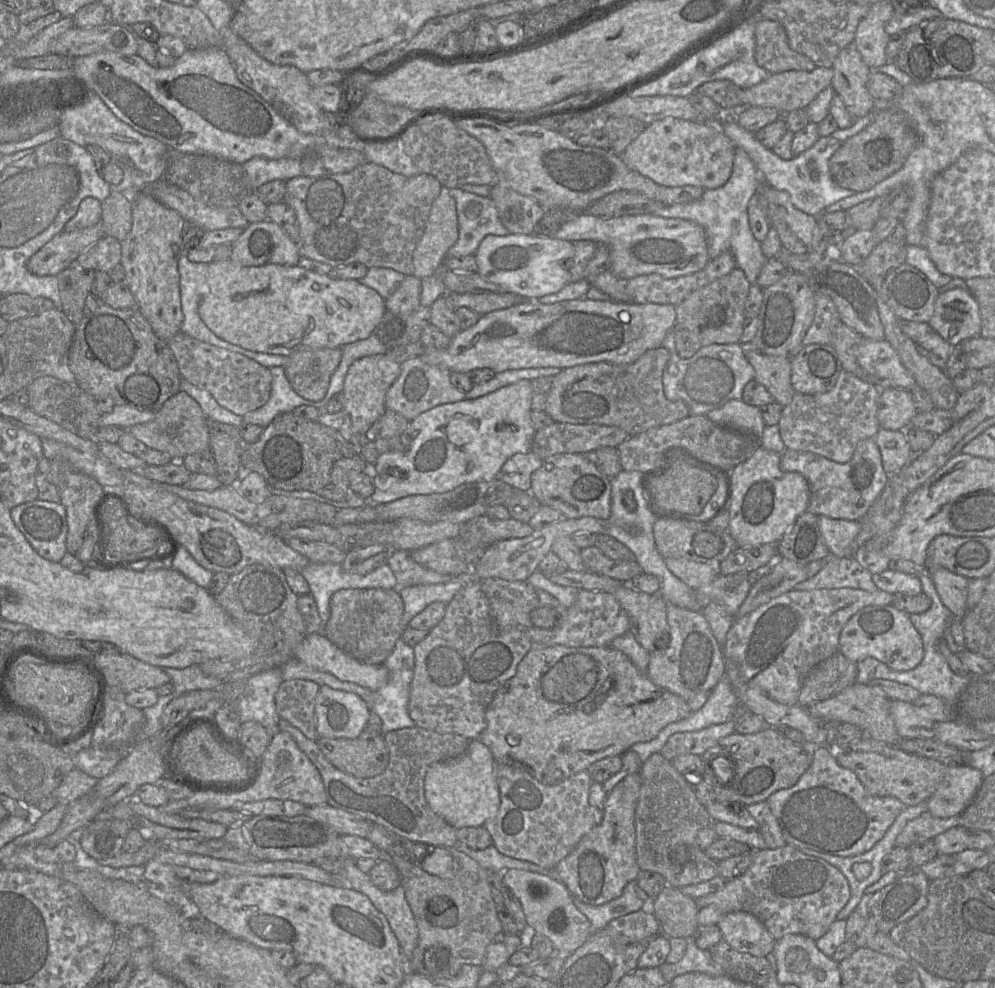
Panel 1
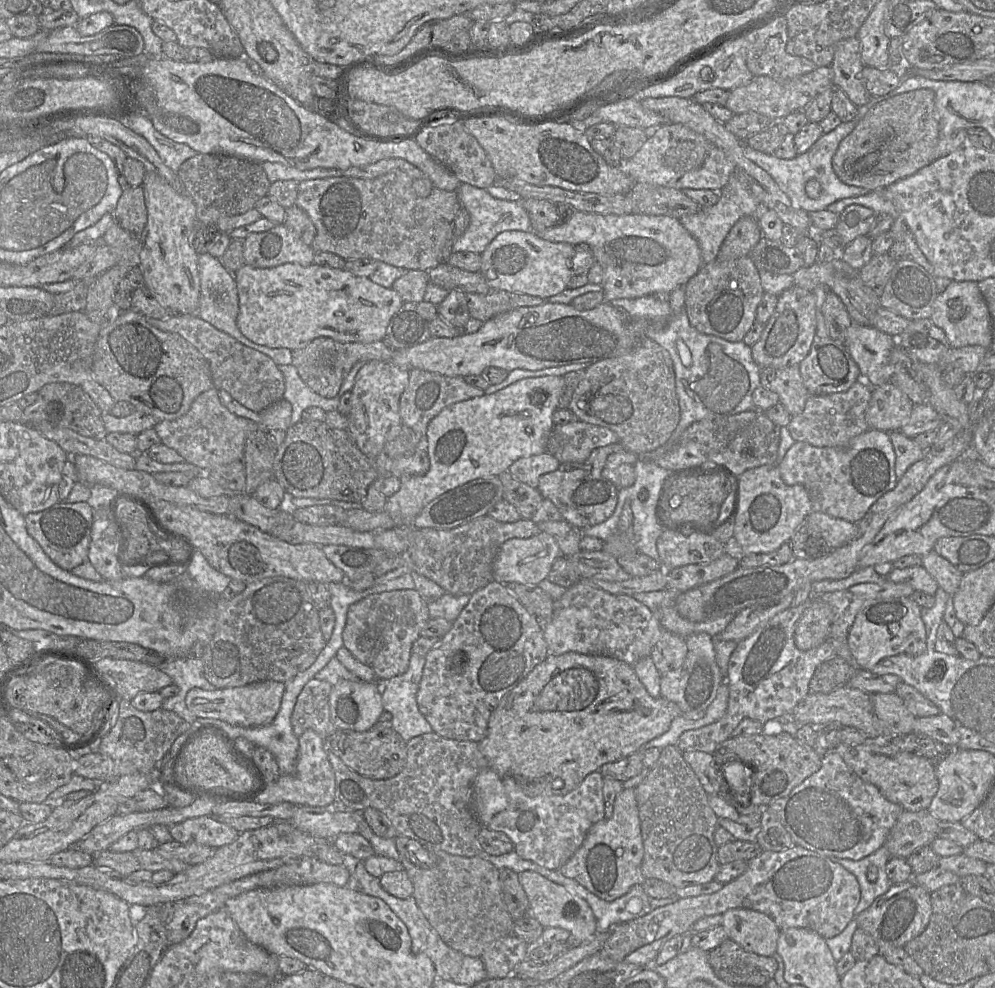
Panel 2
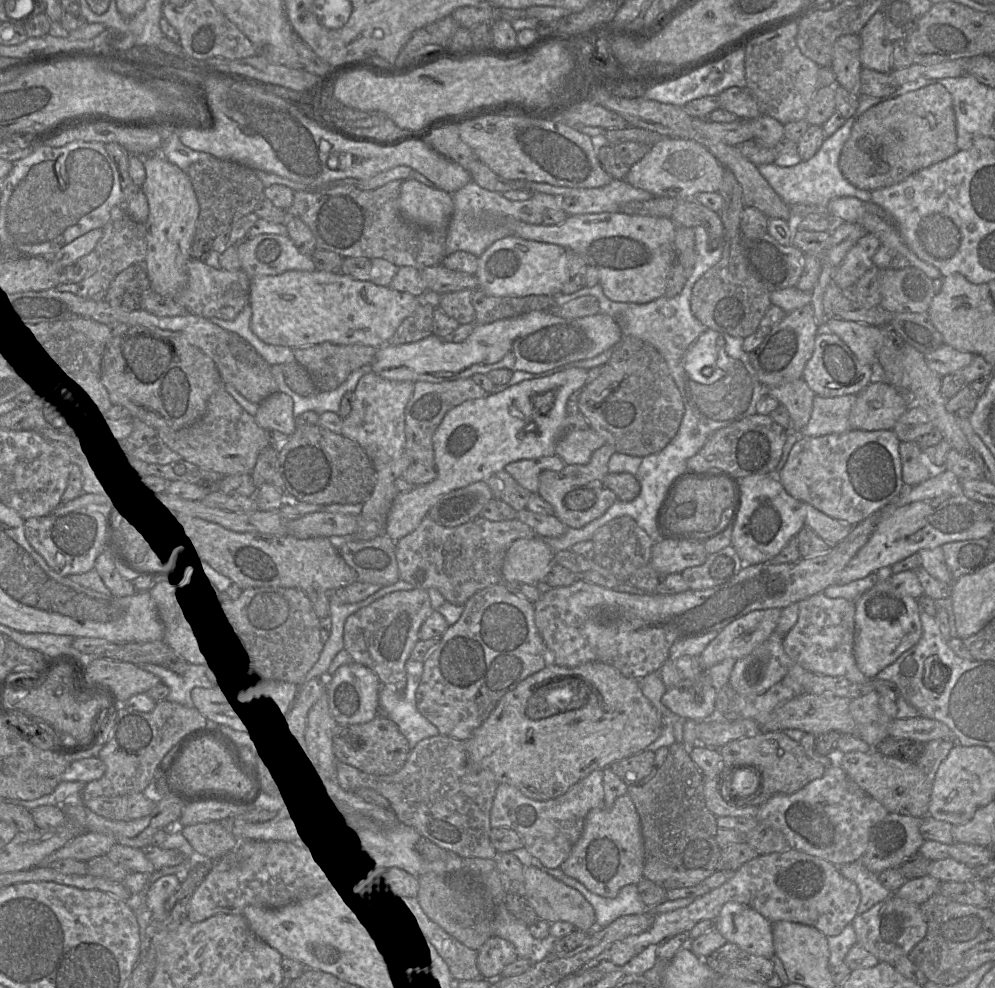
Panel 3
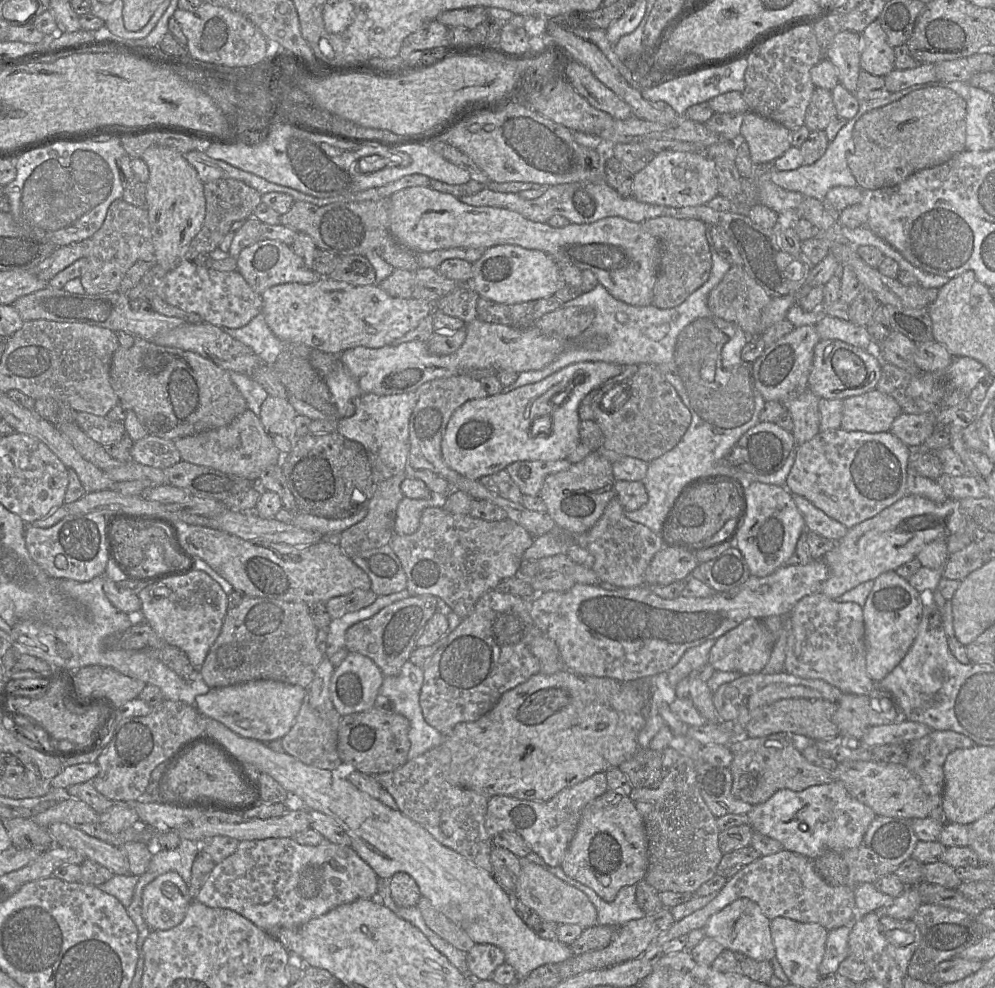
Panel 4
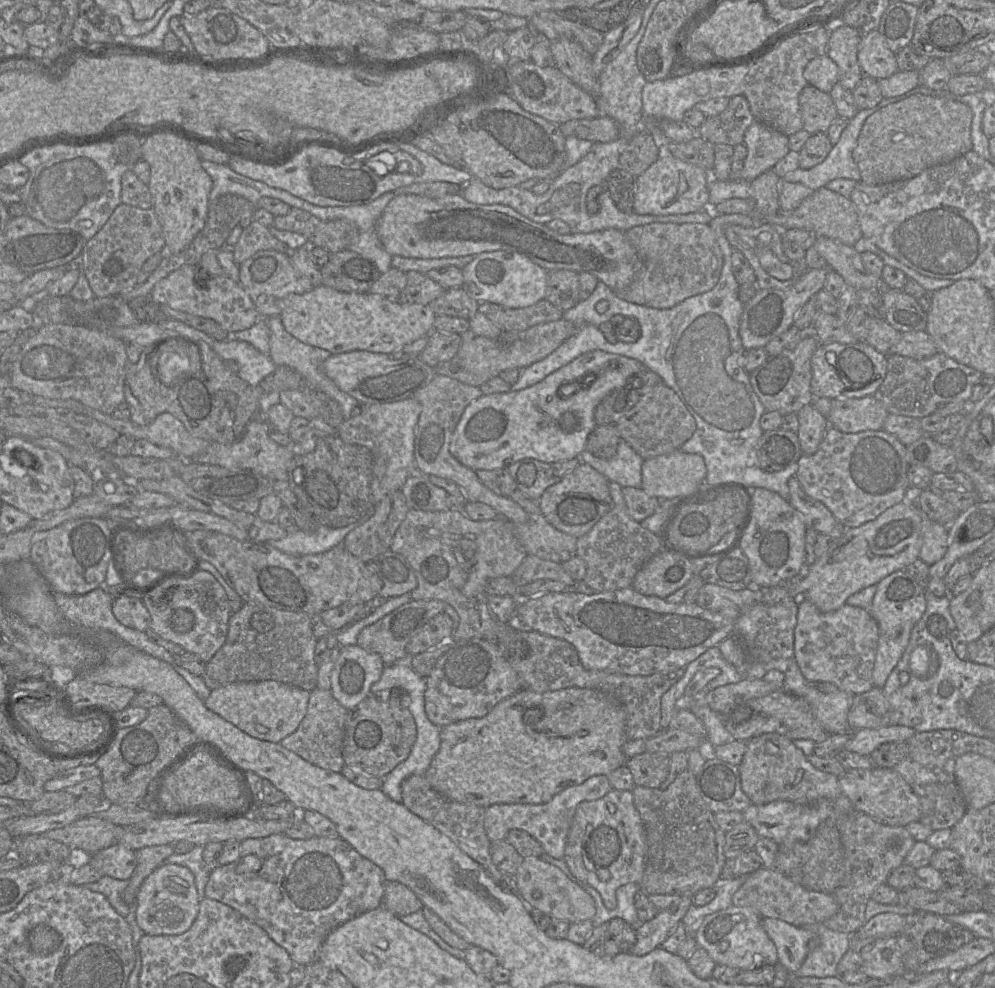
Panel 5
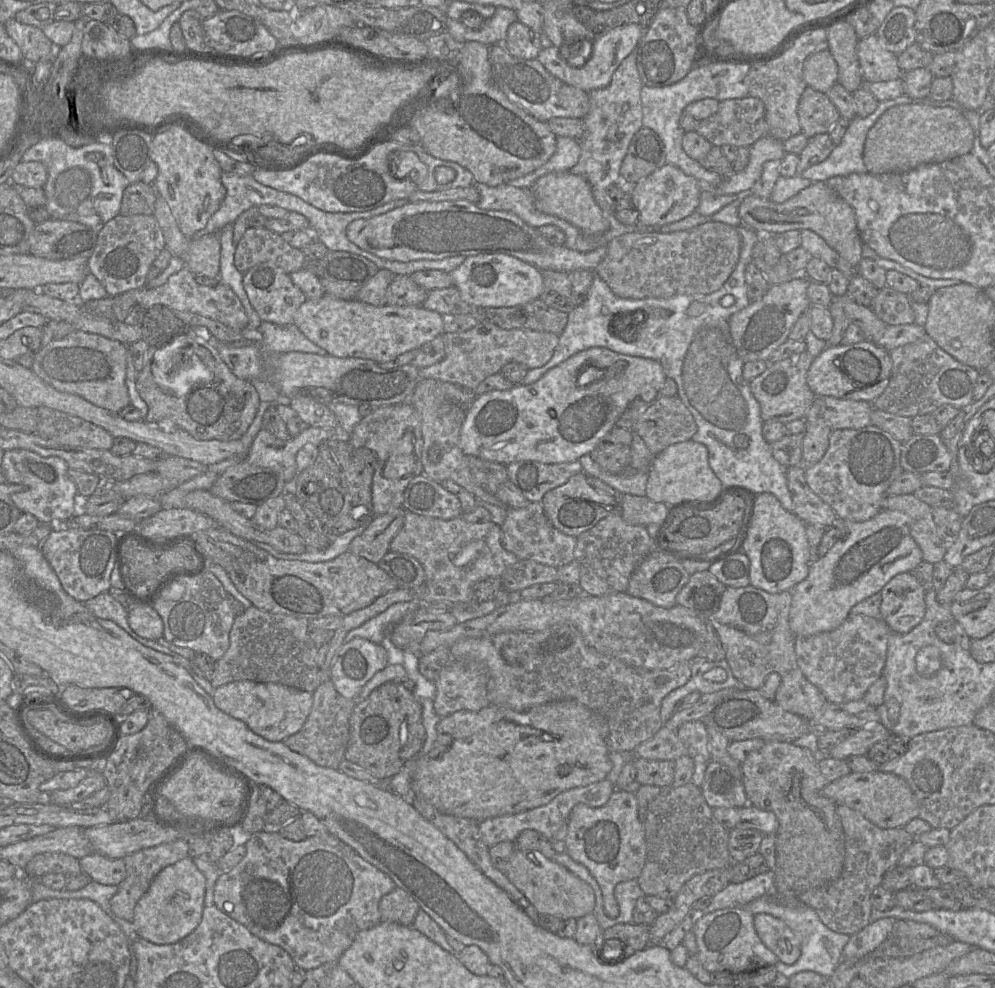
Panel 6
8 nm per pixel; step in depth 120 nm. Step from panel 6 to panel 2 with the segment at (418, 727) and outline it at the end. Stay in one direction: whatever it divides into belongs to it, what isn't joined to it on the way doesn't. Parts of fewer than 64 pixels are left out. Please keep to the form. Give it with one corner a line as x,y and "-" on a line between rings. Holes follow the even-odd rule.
378,721
367,731
335,730
325,739
325,747
358,774
374,779
388,779
397,775
405,766
406,743
392,728
391,722

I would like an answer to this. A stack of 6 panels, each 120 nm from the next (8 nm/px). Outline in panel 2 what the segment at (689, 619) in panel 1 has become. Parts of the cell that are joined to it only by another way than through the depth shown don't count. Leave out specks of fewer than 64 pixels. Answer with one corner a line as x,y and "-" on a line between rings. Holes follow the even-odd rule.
694,633
685,638
687,654
683,664
676,670
661,675
660,695
674,702
683,713
692,710
703,710
715,699
718,688
725,683
715,658
713,637
707,633

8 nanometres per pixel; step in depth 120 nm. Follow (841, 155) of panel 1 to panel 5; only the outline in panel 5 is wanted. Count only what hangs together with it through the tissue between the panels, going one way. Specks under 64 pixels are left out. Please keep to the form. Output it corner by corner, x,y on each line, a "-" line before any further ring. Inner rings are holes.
949,91
944,96
910,95
870,115
853,151
861,182
882,185
912,179
972,150
972,110

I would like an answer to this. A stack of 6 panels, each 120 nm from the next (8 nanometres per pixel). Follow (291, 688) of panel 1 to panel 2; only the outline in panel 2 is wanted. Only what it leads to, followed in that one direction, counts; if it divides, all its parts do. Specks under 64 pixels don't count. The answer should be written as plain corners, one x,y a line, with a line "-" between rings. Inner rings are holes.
315,678
305,684
291,715
291,726
296,737
312,729
325,740
334,732
329,710
331,688
330,683

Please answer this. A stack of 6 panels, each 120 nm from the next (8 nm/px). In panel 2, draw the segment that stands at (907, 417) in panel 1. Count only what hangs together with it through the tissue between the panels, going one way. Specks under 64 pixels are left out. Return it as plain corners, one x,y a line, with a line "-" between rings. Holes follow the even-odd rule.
890,382
873,387
865,419
869,429
885,432
899,431
909,419
913,402

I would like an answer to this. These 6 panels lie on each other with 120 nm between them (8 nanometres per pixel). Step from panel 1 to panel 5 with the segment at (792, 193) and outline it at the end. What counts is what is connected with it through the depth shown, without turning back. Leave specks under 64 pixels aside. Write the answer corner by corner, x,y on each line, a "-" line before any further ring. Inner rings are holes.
883,97
877,106
859,110
849,120
839,141
833,145
823,162
810,169
797,168
787,173
782,179
786,182
803,184
812,190
825,187
834,179
851,179
859,182
861,180
860,171
853,159
853,151
857,145
859,133
870,115
890,104
892,104
892,98

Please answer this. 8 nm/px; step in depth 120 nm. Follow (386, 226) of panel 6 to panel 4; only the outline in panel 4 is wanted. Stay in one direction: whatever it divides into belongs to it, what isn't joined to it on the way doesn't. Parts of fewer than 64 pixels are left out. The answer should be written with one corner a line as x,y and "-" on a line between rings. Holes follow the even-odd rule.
429,186
408,187
392,194
389,231
398,243
412,251
430,252
456,247
490,248
500,244
540,250
556,262
569,263
581,271
590,270
614,298
632,306
652,304
653,289
661,260
659,241
643,228
642,223
631,222
622,217
606,217
591,224
570,223
563,228
554,228
547,223
528,220
509,209
465,204
458,197

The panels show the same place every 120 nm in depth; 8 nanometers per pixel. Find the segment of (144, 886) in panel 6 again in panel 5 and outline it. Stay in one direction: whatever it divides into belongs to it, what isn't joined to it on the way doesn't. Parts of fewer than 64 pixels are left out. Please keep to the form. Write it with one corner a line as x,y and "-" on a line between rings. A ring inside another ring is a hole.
171,845
149,846
135,851
136,868
122,894
122,899
127,905
130,906
135,902
144,880
173,854
174,850

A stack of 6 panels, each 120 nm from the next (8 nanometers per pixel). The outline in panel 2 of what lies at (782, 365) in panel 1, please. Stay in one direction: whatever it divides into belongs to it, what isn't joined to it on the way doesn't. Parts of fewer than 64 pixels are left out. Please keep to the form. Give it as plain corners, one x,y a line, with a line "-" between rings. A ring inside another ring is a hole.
798,365
761,368
760,383
778,395
779,402
791,416
803,411
809,393
803,384

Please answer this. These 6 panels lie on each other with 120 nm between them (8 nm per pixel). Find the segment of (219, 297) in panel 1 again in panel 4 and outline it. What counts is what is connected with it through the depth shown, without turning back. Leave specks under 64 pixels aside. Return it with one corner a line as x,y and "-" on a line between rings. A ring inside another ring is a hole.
321,277
311,284
276,285
260,297
261,313
273,334
283,343
302,344
336,355
359,346
381,348
391,345
434,310
434,302
392,297
377,284
353,286
329,277

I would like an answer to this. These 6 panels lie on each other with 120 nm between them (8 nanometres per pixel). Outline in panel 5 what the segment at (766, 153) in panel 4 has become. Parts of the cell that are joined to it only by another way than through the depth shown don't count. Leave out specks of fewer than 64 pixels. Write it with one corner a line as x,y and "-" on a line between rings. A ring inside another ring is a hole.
757,120
745,131
744,144
747,156
739,178
748,182
772,170
790,151
788,136

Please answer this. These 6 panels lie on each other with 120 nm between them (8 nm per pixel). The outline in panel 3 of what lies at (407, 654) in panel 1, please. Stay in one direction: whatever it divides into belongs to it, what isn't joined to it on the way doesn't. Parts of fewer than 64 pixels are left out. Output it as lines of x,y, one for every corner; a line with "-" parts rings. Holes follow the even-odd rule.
408,658
405,663
406,685
399,694
395,686
380,686
378,703
388,718
397,724
407,739
409,748
414,748
421,740
439,735
438,729
418,711
415,700
416,689
423,672
423,663

